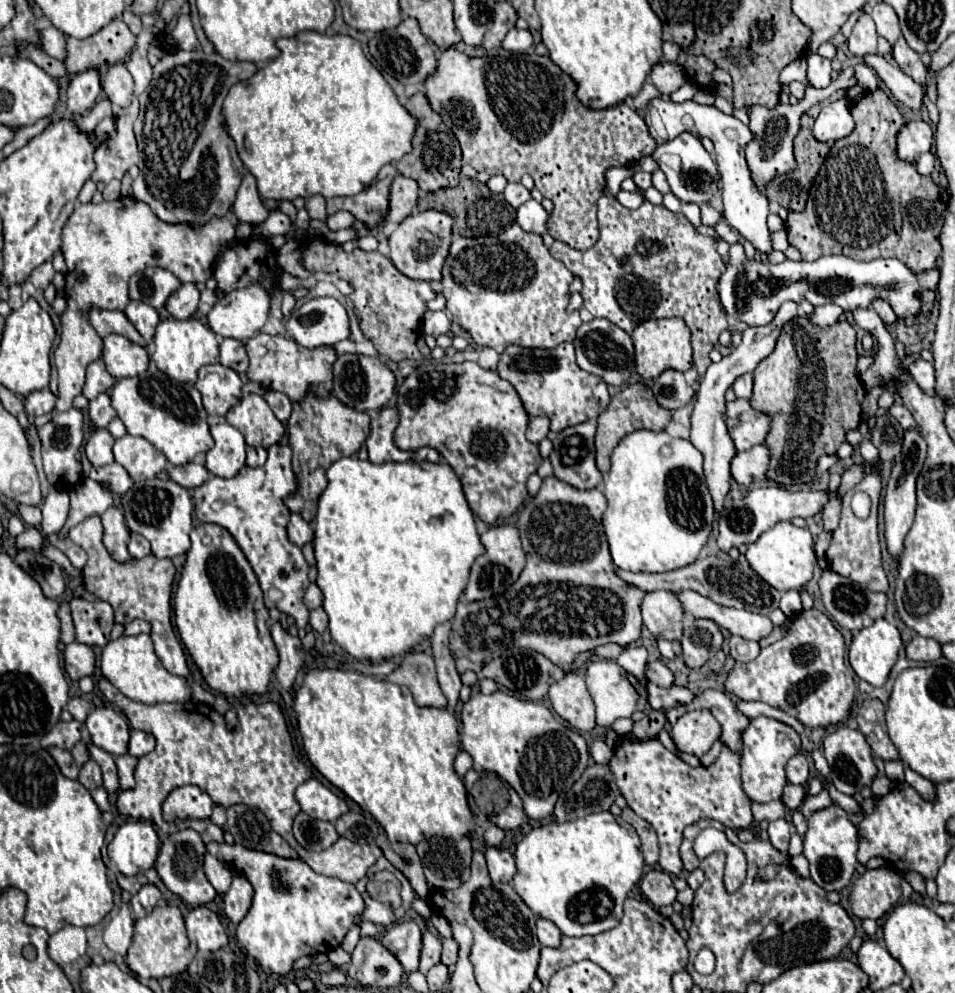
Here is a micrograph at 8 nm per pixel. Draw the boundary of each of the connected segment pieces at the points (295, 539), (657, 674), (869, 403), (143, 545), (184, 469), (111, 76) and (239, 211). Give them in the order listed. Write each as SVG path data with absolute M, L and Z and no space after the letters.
M291 514L287 532L289 532L289 540L297 546L303 546L303 544L313 540L313 528L307 520L301 518L301 514Z
M649 660L647 668L645 668L645 676L649 682L655 682L657 686L671 686L673 684L673 674L661 660Z
M873 388L873 390L867 392L867 396L865 396L863 404L861 404L861 408L863 408L863 418L871 418L871 416L877 412L877 398L879 398L881 390L883 390L883 388Z
M131 532L129 542L127 542L127 548L129 548L129 554L133 558L143 558L143 556L147 556L151 552L149 542L141 534L135 534L135 532Z
M189 462L189 464L183 464L183 466L171 466L167 470L167 474L173 482L181 484L183 488L197 488L207 480L205 466L195 464L195 462Z
M115 64L107 70L103 82L103 92L107 94L107 98L115 104L115 106L125 106L131 104L133 100L133 78L129 74L129 70L125 68L125 64Z
M249 172L245 174L241 188L237 192L237 200L233 204L233 214L237 216L239 222L247 222L251 226L259 226L269 216L269 210L263 206L263 200L255 186L255 178Z

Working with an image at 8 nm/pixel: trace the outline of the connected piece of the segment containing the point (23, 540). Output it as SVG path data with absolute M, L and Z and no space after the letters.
M25 528L25 532L17 538L17 548L39 548L41 546L41 532L37 528Z

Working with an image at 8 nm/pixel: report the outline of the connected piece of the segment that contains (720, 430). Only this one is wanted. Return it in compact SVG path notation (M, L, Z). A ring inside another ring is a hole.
M785 302L769 324L765 324L761 328L747 328L743 332L741 344L735 346L733 354L725 356L719 364L711 364L707 368L707 374L703 376L701 384L699 384L697 402L695 402L695 410L693 410L693 416L691 416L691 442L703 454L703 458L705 458L703 468L705 468L705 478L707 478L709 492L711 492L713 502L715 502L715 516L717 518L719 518L719 512L723 508L723 500L725 500L725 496L729 492L729 478L731 478L731 474L729 474L729 462L731 462L731 458L735 454L735 446L733 446L733 440L727 434L725 416L723 416L723 410L725 410L725 390L741 374L753 372L755 366L773 352L777 336L781 334L781 328L789 320L793 320L793 316L797 316L797 302Z

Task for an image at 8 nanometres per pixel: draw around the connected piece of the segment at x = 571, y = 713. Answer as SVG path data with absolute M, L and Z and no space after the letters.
M577 672L565 674L563 680L551 684L549 700L555 712L581 732L591 732L595 722L595 704L587 690L585 678Z

